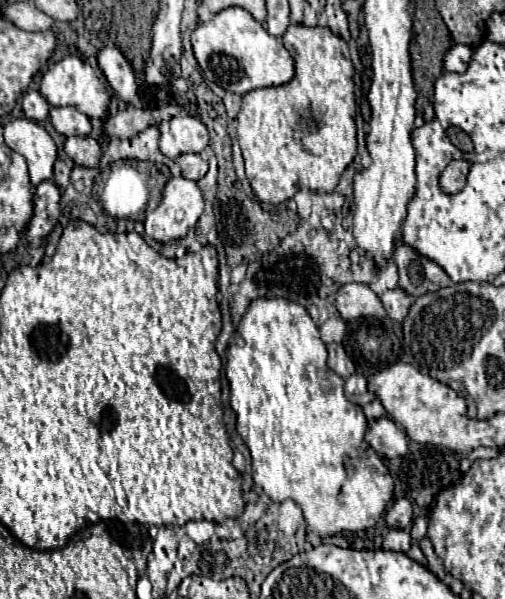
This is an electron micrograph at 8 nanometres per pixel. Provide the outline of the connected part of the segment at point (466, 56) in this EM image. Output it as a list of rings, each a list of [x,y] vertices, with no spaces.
[[[453,45],[451,51],[445,55],[445,71],[453,73],[465,73],[469,61],[471,61],[473,49],[469,45]]]

